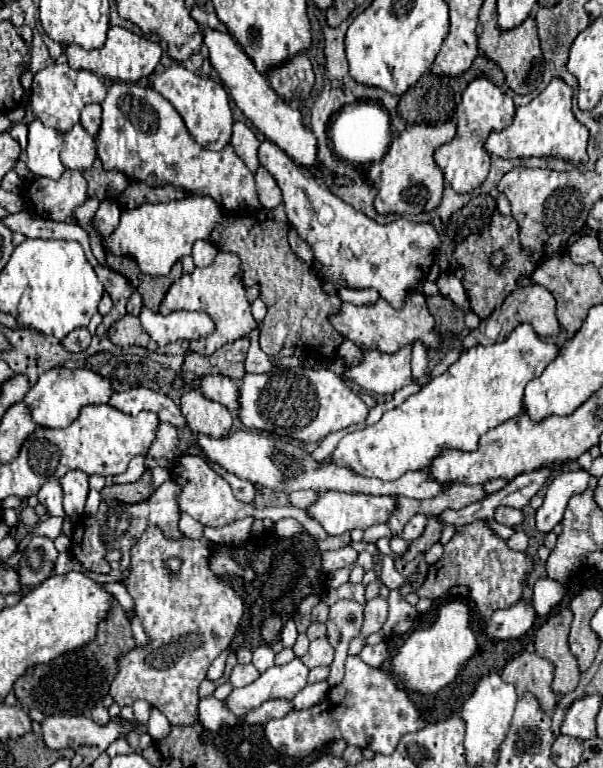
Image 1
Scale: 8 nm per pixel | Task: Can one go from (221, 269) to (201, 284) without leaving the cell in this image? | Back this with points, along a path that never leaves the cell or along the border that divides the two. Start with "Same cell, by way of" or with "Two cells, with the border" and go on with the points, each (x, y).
Same cell, by way of (217, 286)

